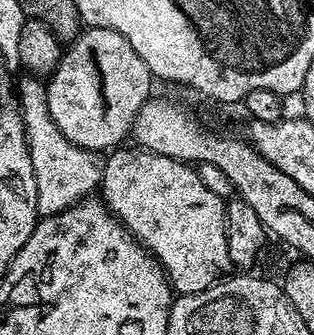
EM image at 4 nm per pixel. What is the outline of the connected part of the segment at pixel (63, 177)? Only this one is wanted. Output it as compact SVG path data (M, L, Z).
M26 73L23 74L23 76L24 77L21 79L21 81L19 78L19 81L17 82L16 86L17 86L17 96L20 99L20 113L23 115L23 125L24 125L24 130L26 131L26 139L27 139L28 150L30 151L31 163L34 164L36 209L41 216L58 214L61 213L63 210L69 209L69 207L71 207L72 205L76 205L77 202L79 202L80 200L85 200L90 194L93 194L90 192L92 192L95 188L96 190L99 188L99 185L103 182L103 178L104 178L105 158L103 157L103 154L101 152L98 152L97 150L80 148L76 144L70 143L70 141L67 140L62 135L61 131L57 127L57 124L54 123L54 119L52 119L50 115L47 84L33 74Z

